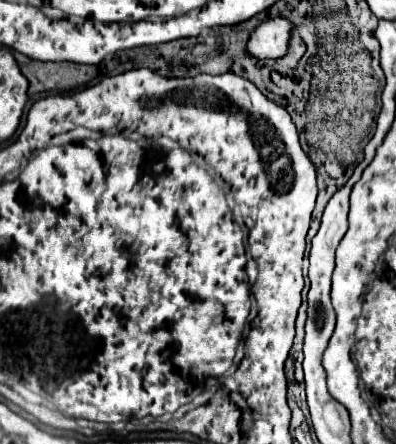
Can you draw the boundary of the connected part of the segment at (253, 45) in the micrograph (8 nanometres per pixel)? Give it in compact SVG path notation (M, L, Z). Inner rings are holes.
M269 18L261 22L247 44L247 54L257 60L277 60L289 52L293 22L287 18Z

